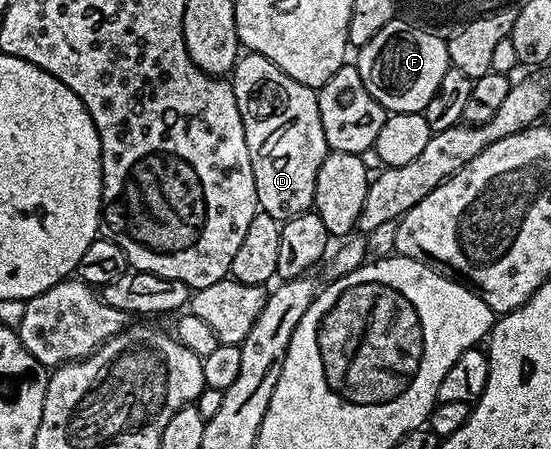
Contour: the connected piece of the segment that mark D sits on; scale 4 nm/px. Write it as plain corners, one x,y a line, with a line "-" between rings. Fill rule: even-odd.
252,53
242,54
233,64
231,82
239,105
239,117
243,117
247,153
251,153
251,173
255,173
258,208
278,221
305,214
313,205
319,165
323,165
325,156
330,152
327,137
323,137
323,121
319,121
317,91
307,85
299,85
295,77
287,77
287,73
267,61
267,57

